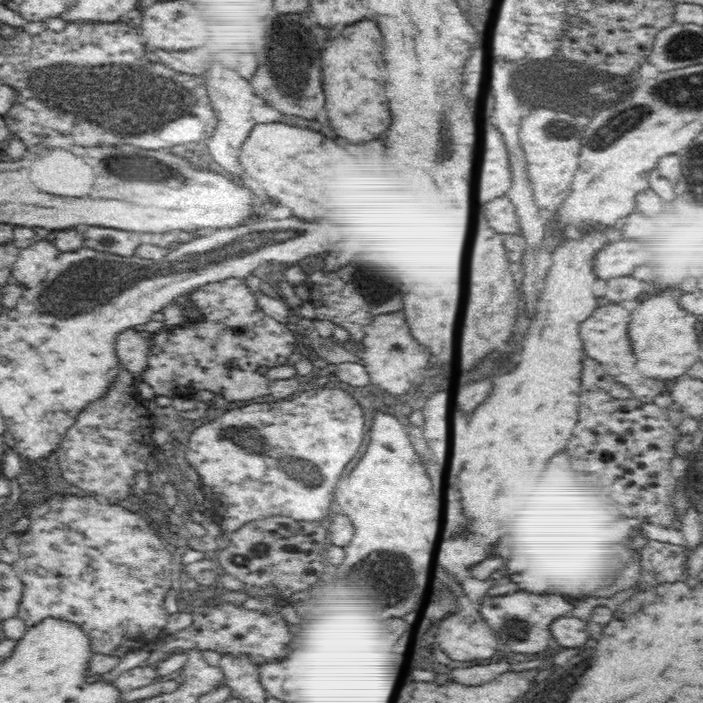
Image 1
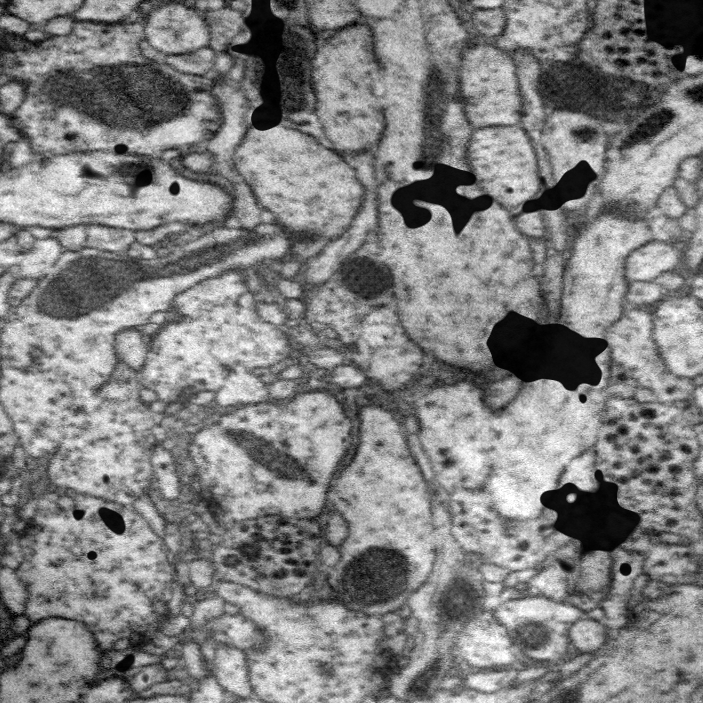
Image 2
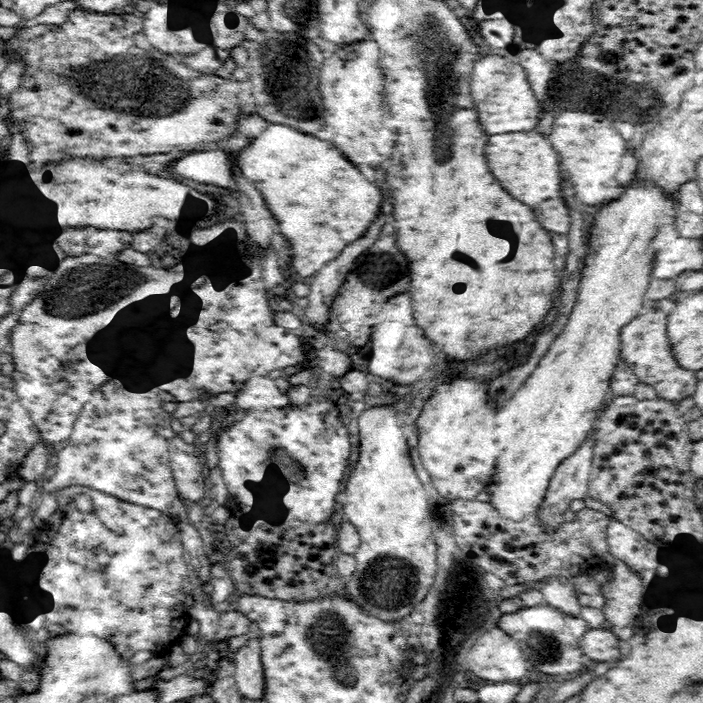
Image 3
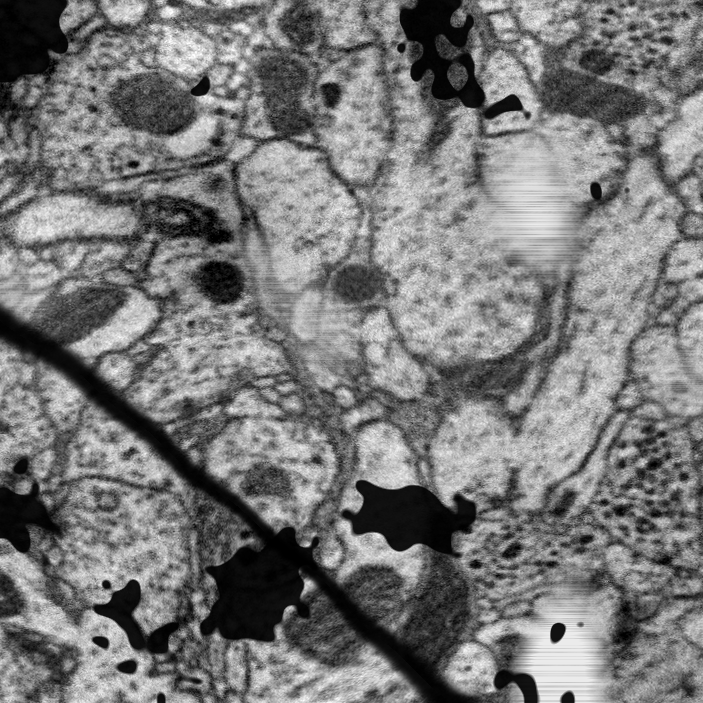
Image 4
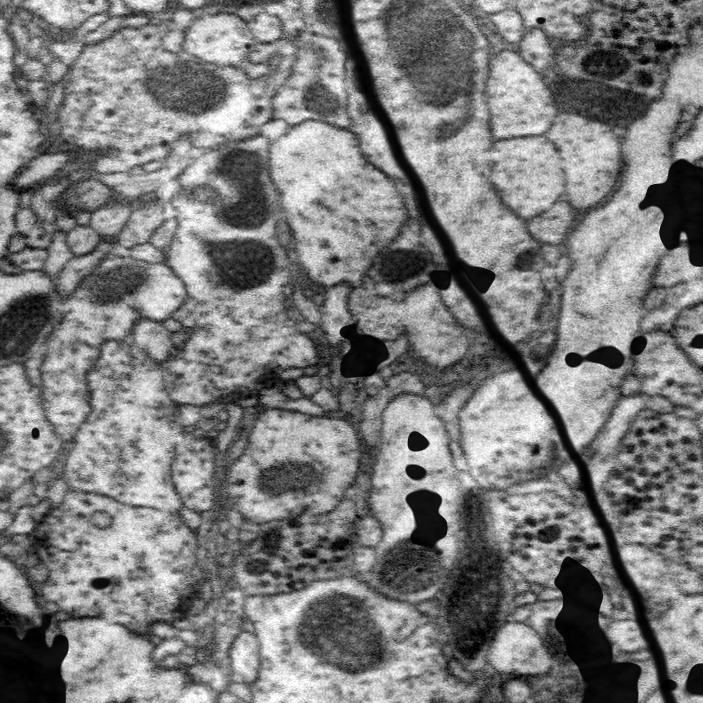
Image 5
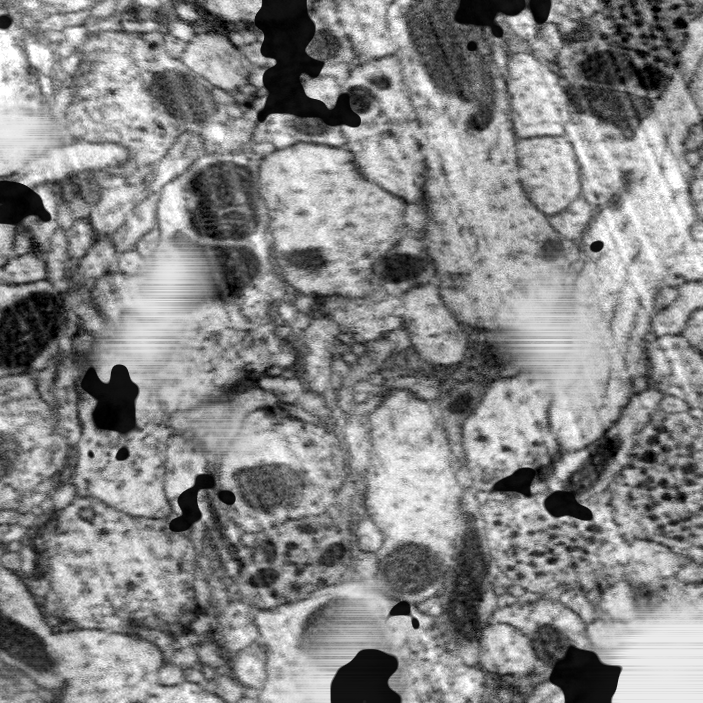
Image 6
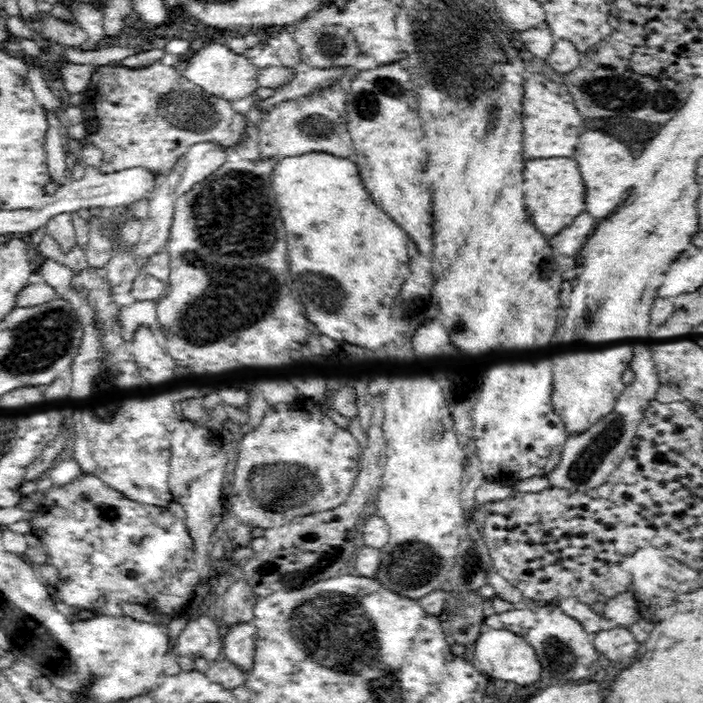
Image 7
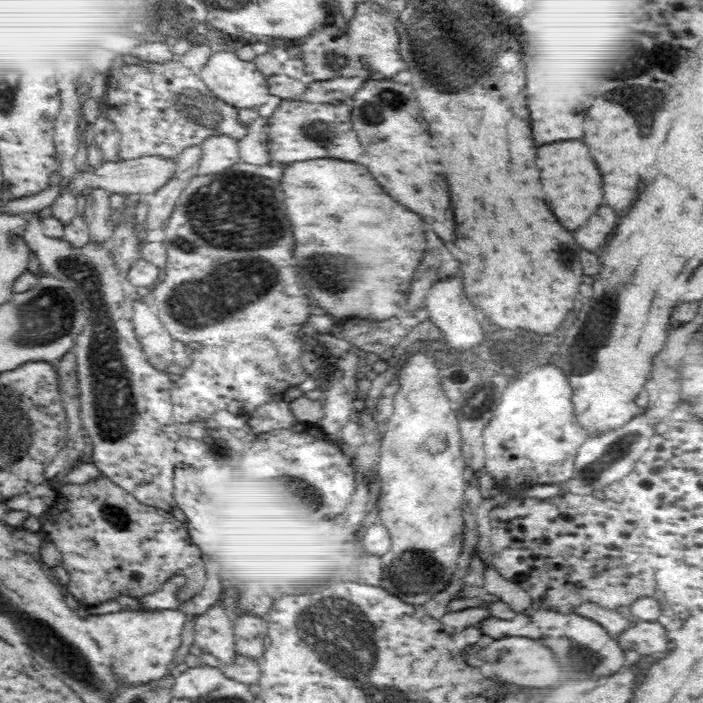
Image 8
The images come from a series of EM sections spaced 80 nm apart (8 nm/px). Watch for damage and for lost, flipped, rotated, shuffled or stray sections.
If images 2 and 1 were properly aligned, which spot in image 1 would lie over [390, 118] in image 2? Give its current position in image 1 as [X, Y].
[405, 120]

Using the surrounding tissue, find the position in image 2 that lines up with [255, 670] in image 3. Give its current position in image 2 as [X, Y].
[240, 662]

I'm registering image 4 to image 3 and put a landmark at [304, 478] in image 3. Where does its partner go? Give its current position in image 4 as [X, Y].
[282, 482]

